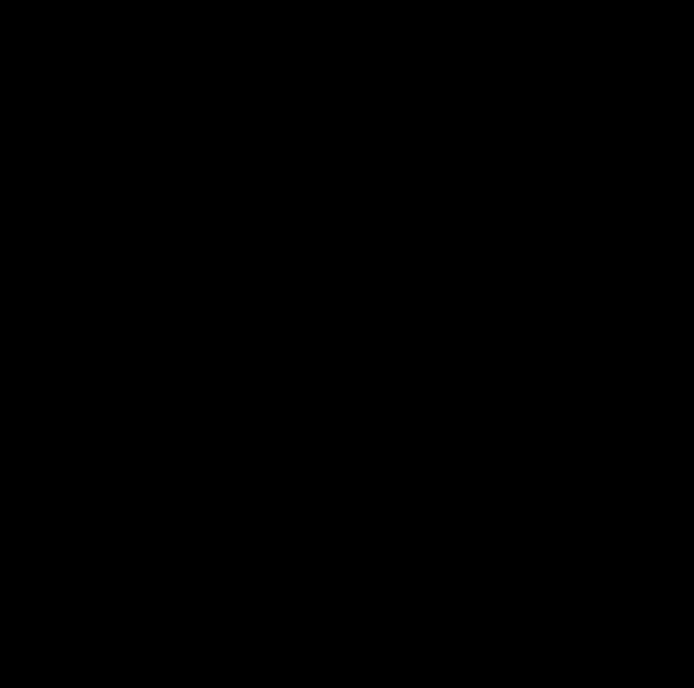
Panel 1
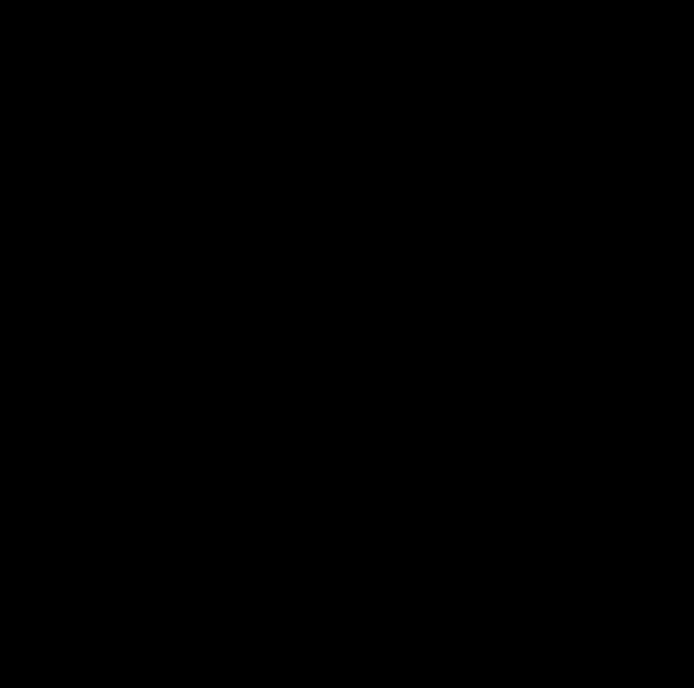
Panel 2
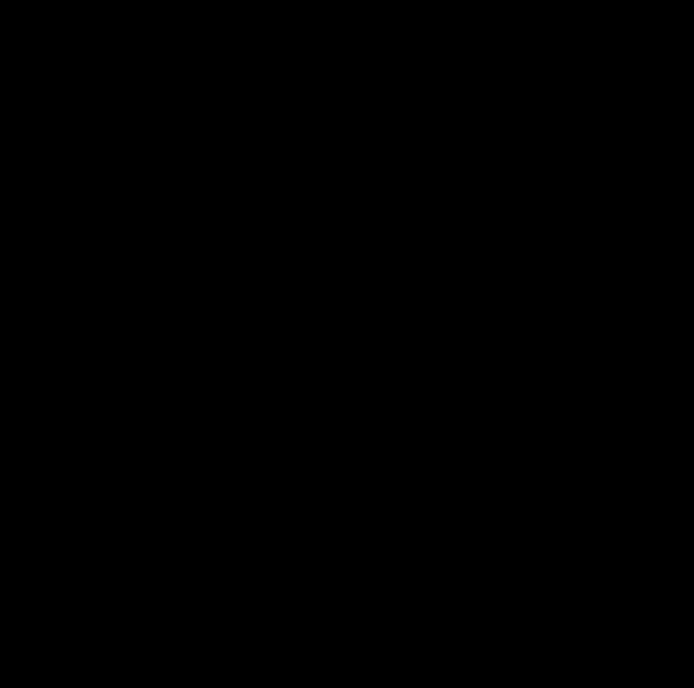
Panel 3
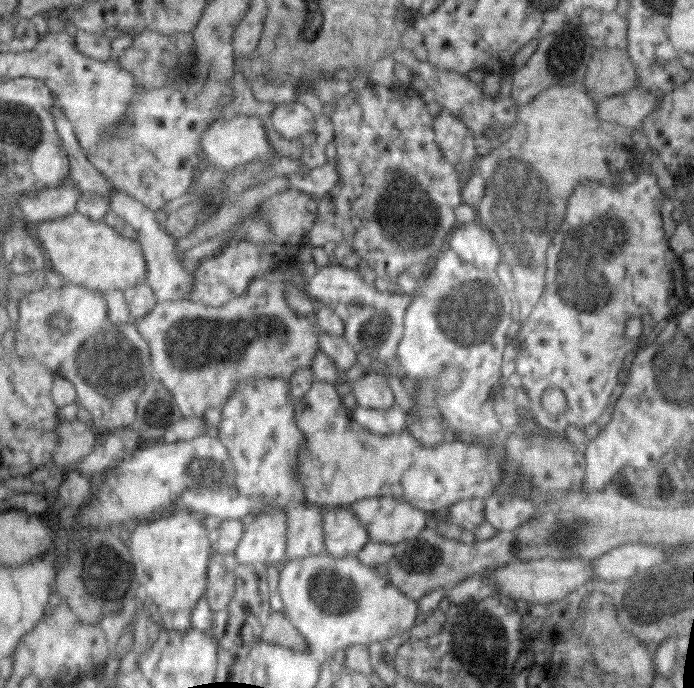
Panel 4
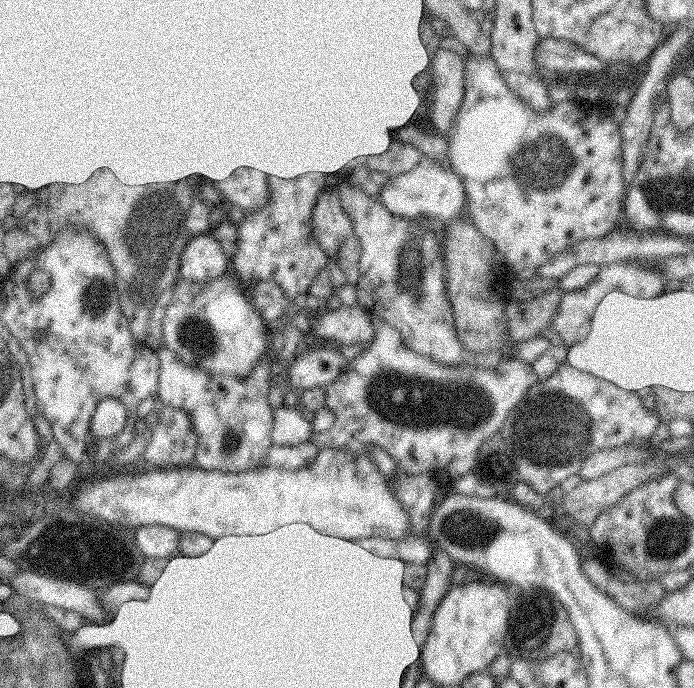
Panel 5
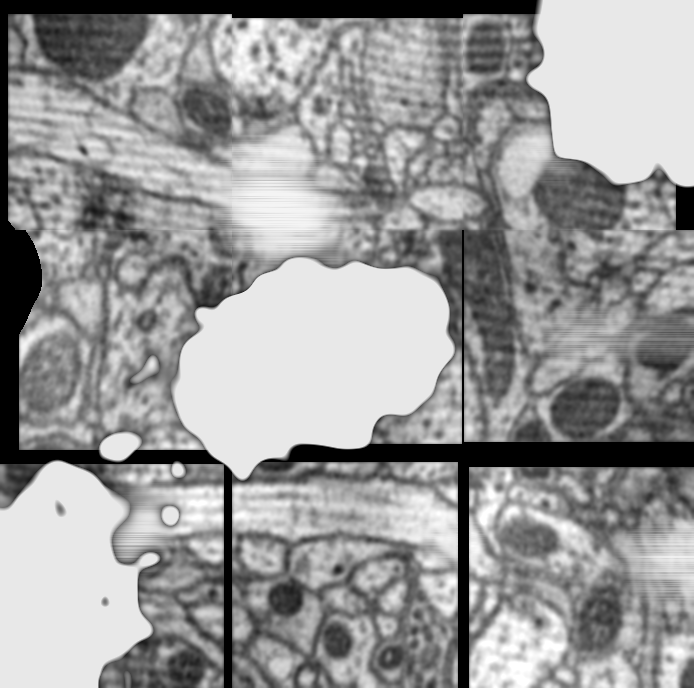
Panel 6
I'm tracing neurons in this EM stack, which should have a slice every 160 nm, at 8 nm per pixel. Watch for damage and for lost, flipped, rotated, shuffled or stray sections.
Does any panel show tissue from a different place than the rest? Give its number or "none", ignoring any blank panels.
none

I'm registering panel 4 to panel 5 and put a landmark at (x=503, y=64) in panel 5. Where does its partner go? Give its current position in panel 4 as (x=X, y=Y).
(x=192, y=5)

